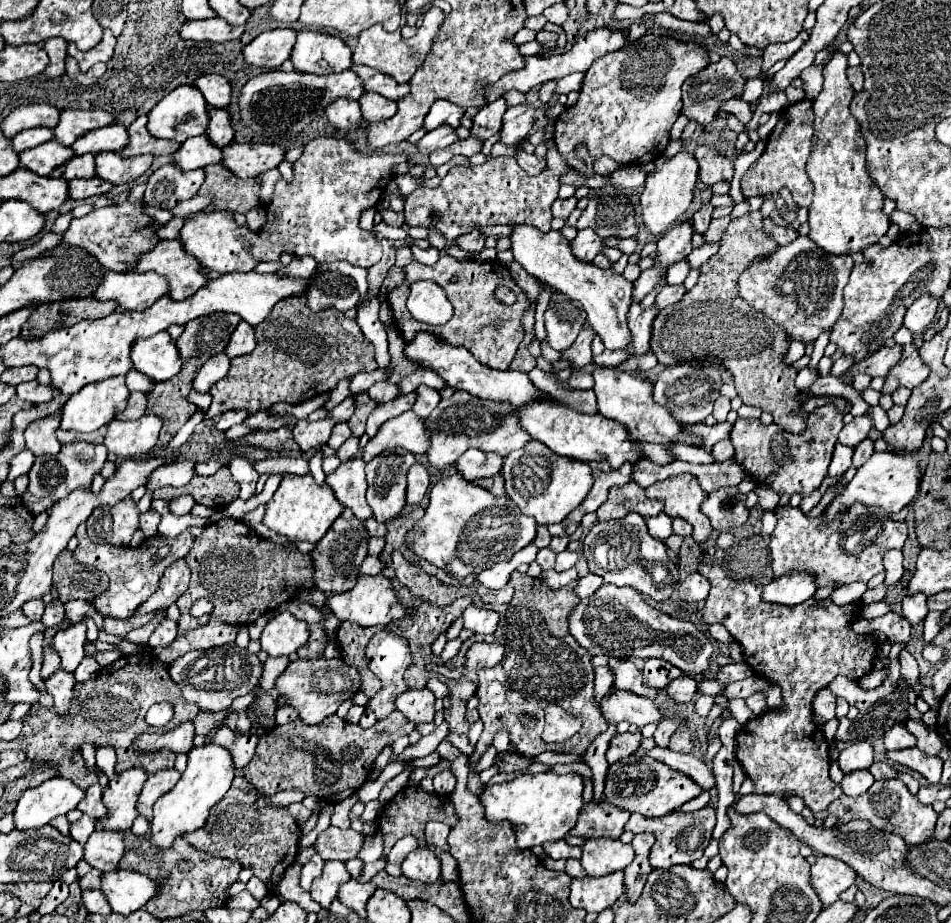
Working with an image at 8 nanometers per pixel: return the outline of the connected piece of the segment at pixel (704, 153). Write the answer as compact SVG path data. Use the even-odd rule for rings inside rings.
M707 145L697 147L695 159L699 163L701 181L729 181L729 183L733 181L735 173L733 163L727 157L719 155L719 151L715 151L713 147Z

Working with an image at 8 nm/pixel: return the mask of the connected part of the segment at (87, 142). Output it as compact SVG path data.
M105 125L95 131L87 131L71 145L77 155L99 153L99 151L119 151L127 145L127 129L123 125Z

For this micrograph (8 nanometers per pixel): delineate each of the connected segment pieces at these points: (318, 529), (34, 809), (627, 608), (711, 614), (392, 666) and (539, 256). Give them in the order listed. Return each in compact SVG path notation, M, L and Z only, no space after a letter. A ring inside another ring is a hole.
M285 475L273 499L267 503L263 525L287 537L289 541L317 543L341 513L343 513L343 505L331 493L329 485L317 485L311 475L303 475L303 477Z
M61 777L27 789L13 811L15 829L25 831L47 825L53 817L65 815L67 811L75 809L83 799L83 793L85 791L73 781Z
M603 585L593 597L581 599L571 613L571 635L591 655L609 657L661 657L685 673L705 673L713 653L711 639L697 625L685 619L665 615L649 607L631 587Z
M699 565L699 573L711 583L703 621L707 625L725 625L743 647L751 669L783 689L783 707L779 711L767 711L741 727L737 735L737 761L751 777L755 793L771 793L783 799L785 793L797 795L811 811L825 811L843 791L829 777L829 743L825 737L819 737L821 729L811 719L811 703L817 691L827 687L837 675L857 681L869 673L879 643L871 635L857 635L849 629L855 603L839 607L831 599L807 599L795 607L771 605L761 599L763 587L727 579L721 567Z
M379 631L371 637L367 645L369 669L381 675L381 691L369 699L369 709L377 719L385 719L393 709L393 701L399 693L407 691L403 683L403 671L411 665L411 653L407 641L391 631Z
M513 225L511 229L509 241L513 259L531 277L551 285L555 291L561 291L571 299L577 299L587 313L587 323L603 339L607 349L623 349L623 345L629 341L627 311L631 305L631 283L621 275L615 275L611 269L603 271L591 263L575 259L569 249L569 241L565 241L559 231L543 233L533 225Z

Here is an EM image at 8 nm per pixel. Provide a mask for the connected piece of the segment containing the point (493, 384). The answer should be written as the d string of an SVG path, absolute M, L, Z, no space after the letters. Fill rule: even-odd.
M415 333L415 337L411 341L405 341L403 345L403 353L409 361L417 363L419 367L425 369L433 369L439 377L443 377L443 381L459 391L467 391L475 397L481 399L491 399L491 401L507 401L515 407L519 405L527 405L529 401L533 401L535 397L541 397L543 393L539 389L533 387L533 383L529 381L527 373L521 371L497 371L497 369L489 369L487 365L481 365L465 347L455 347L449 345L447 341L441 341L437 335L433 333Z

